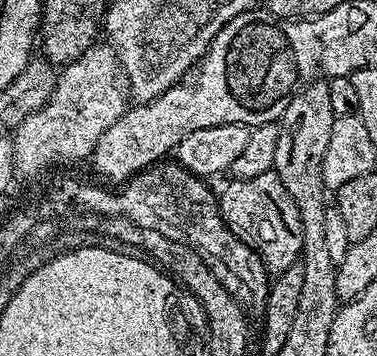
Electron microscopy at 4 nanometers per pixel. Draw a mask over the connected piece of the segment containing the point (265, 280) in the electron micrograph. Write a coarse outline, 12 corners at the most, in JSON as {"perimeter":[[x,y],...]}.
{"perimeter":[[158,162],[93,214],[126,216],[217,264],[249,292],[250,329],[265,317],[271,277],[225,225],[218,193],[182,164]]}

